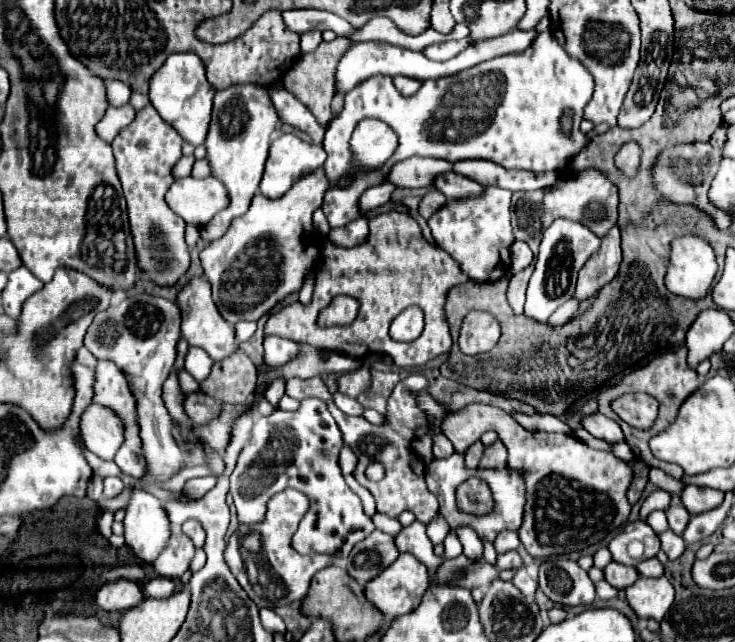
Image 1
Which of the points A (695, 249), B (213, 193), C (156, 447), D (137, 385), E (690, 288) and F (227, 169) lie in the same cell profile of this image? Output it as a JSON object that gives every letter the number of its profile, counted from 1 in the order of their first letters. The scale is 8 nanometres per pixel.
{"A":1,"B":2,"C":3,"D":3,"E":1,"F":4}

